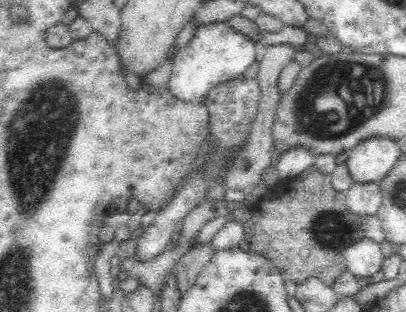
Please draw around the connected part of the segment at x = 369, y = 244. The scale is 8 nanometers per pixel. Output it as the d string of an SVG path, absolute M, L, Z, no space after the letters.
M364 236L344 249L344 259L345 269L361 278L378 273L385 257L381 243Z

